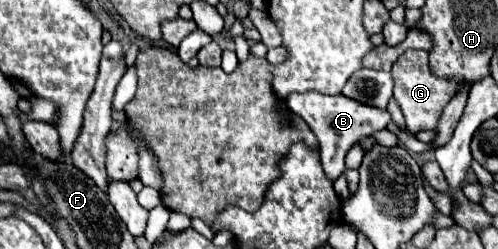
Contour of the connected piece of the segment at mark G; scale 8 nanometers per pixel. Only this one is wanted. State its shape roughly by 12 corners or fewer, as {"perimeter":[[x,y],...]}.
{"perimeter":[[429,52],[393,64],[407,130],[437,128],[457,80],[433,76]]}

